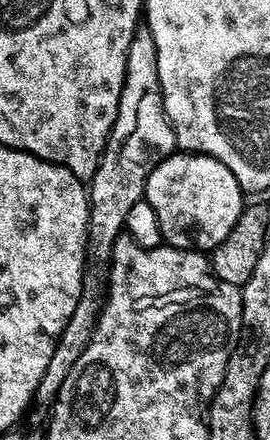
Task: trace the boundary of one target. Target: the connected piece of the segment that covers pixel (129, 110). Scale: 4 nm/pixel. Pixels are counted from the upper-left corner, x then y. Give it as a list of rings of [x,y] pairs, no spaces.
[[[142,25],[134,32],[132,45],[128,45],[128,61],[118,116],[110,130],[106,148],[102,150],[96,173],[88,180],[90,220],[86,234],[86,275],[82,279],[80,301],[76,301],[76,310],[72,312],[72,317],[68,317],[64,333],[60,333],[52,361],[48,361],[44,377],[40,377],[40,385],[34,394],[37,406],[53,408],[60,393],[60,385],[64,385],[64,377],[68,377],[72,365],[80,361],[80,353],[84,353],[84,349],[90,344],[102,304],[106,301],[110,258],[119,235],[123,234],[125,227],[122,226],[125,225],[130,210],[137,203],[143,202],[146,182],[154,166],[175,154],[175,151],[174,130],[166,116],[160,89],[160,73],[156,69],[156,41],[152,41],[149,28]]]

